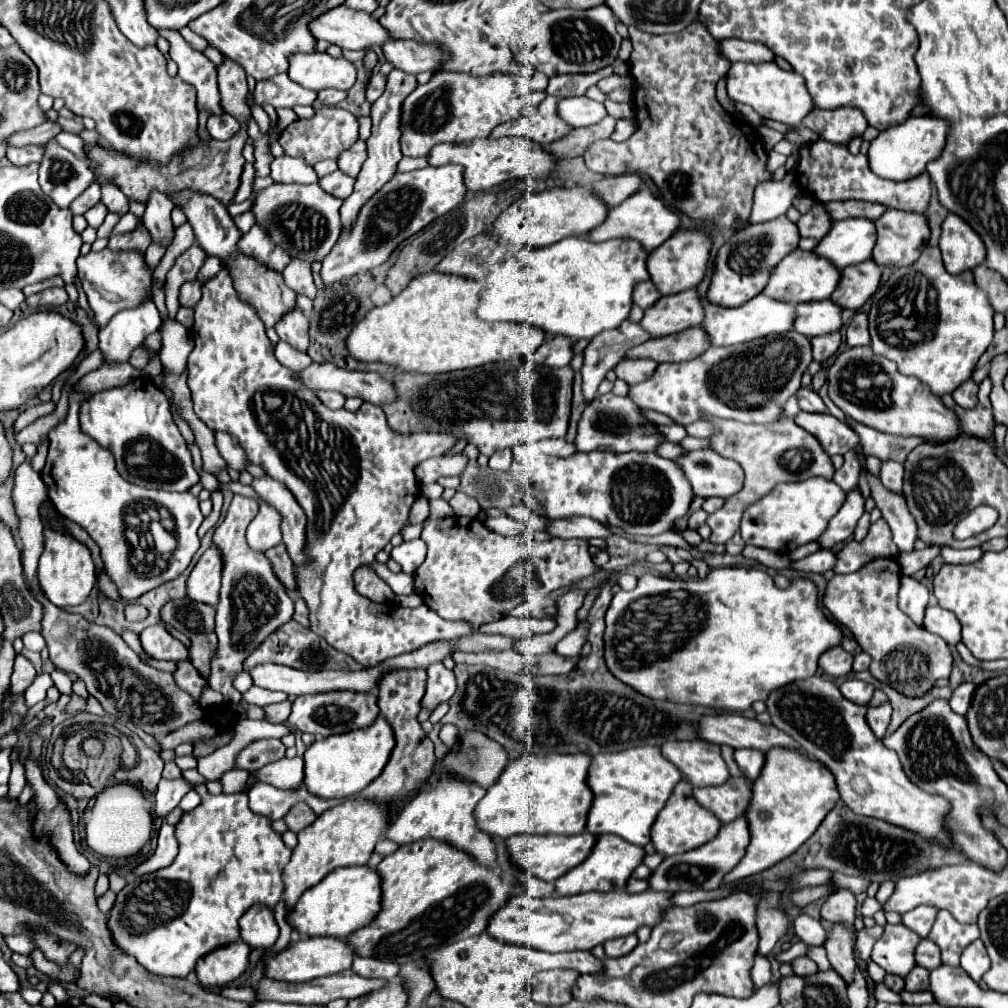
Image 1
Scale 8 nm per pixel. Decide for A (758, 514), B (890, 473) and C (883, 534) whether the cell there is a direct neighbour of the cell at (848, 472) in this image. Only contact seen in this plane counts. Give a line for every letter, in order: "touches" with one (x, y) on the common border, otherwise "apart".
A: touches (838, 485)
B: apart
C: apart

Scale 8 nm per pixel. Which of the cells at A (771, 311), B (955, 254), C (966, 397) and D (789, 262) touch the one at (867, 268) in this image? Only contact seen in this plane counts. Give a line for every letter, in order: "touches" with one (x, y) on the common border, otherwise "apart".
A: apart
B: apart
C: apart
D: touches (836, 285)

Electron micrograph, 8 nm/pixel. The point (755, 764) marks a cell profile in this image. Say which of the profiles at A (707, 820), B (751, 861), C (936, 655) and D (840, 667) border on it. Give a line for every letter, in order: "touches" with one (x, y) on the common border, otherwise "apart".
A: apart
B: touches (761, 769)
C: apart
D: apart

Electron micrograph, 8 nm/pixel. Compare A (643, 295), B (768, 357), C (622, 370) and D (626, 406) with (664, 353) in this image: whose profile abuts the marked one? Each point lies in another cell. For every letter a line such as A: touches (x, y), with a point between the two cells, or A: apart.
A: apart
B: touches (685, 360)
C: touches (642, 358)
D: apart

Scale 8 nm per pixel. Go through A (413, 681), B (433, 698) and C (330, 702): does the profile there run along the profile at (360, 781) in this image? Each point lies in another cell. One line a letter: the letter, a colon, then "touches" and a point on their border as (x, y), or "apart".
A: touches (390, 753)
B: apart
C: touches (348, 731)

